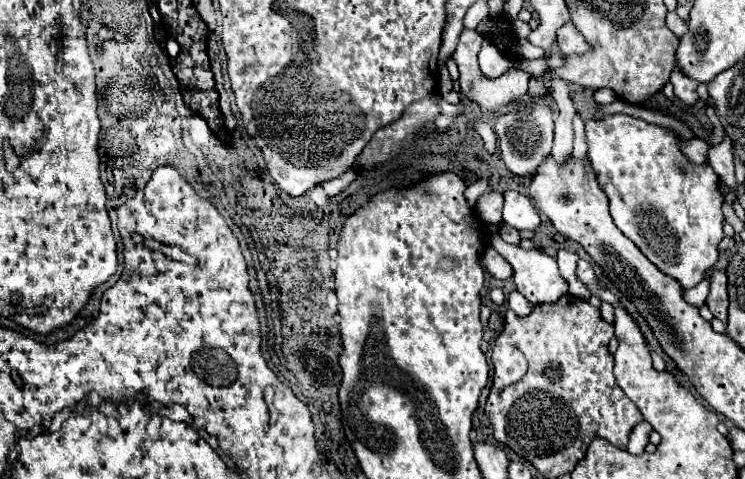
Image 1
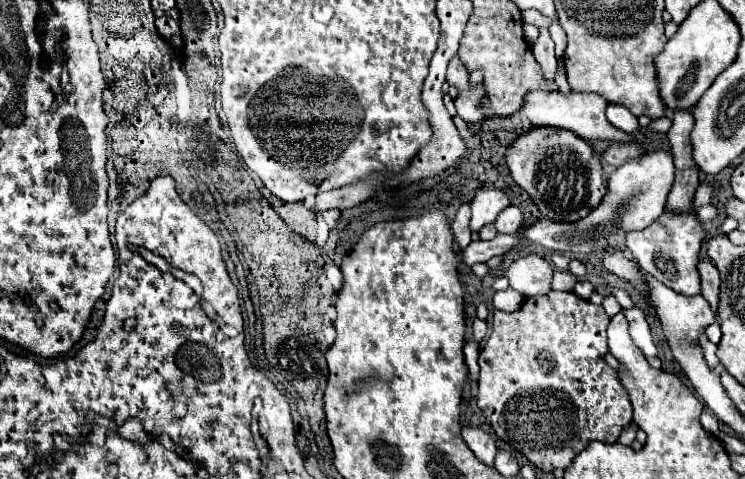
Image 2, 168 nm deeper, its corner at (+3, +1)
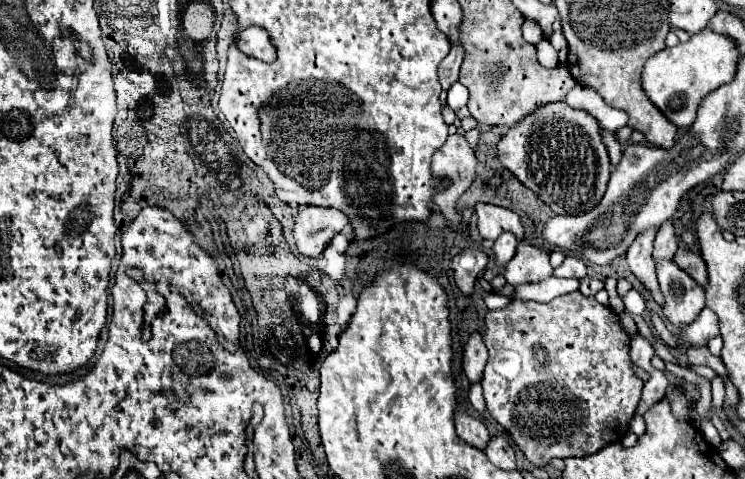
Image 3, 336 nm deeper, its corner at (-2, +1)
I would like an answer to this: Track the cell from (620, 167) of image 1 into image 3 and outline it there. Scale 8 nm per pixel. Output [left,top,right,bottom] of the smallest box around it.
[656,260,704,328]

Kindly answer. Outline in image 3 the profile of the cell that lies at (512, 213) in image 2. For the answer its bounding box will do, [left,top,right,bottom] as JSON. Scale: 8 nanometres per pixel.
[492,232,516,266]

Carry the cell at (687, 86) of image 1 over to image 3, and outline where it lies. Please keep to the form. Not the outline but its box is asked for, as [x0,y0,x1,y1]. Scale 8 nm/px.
[654,218,678,260]

